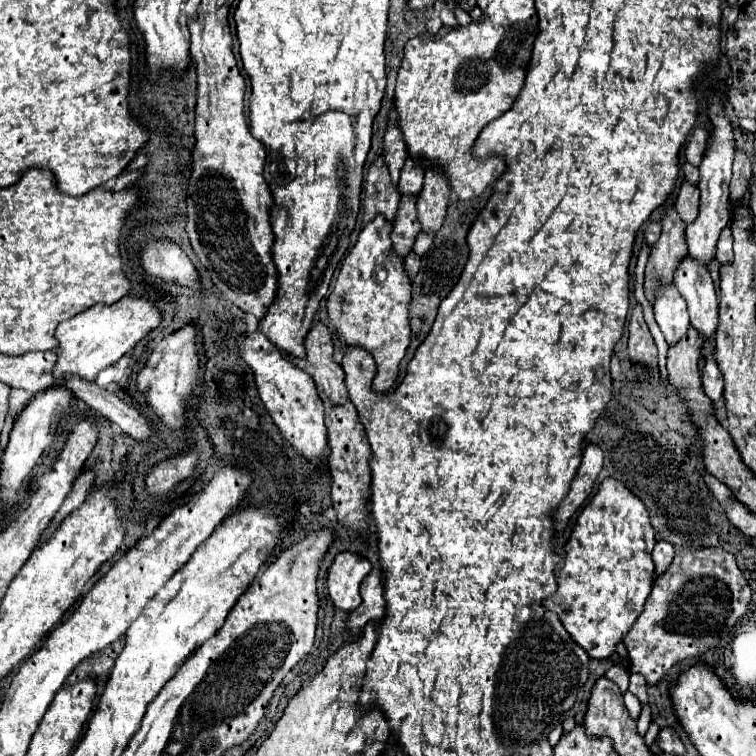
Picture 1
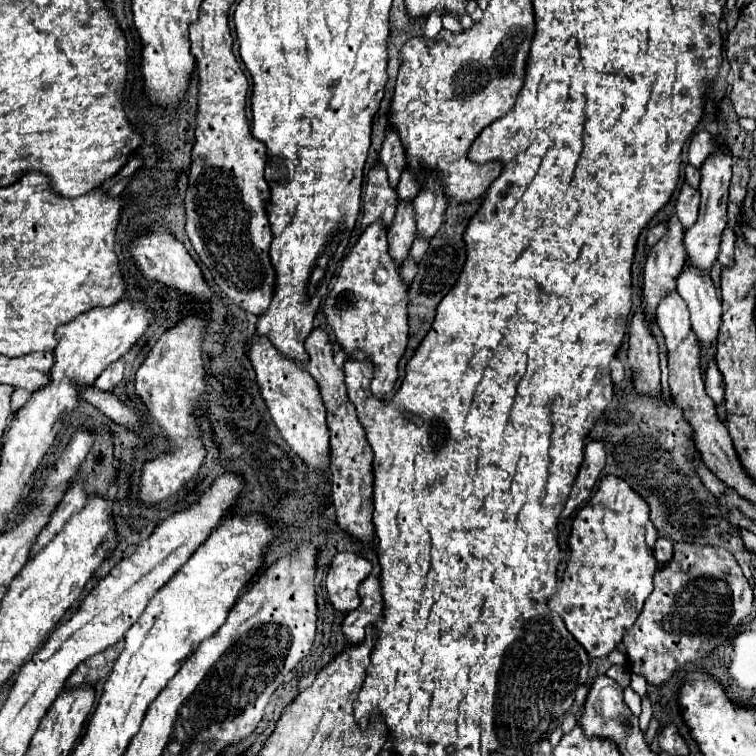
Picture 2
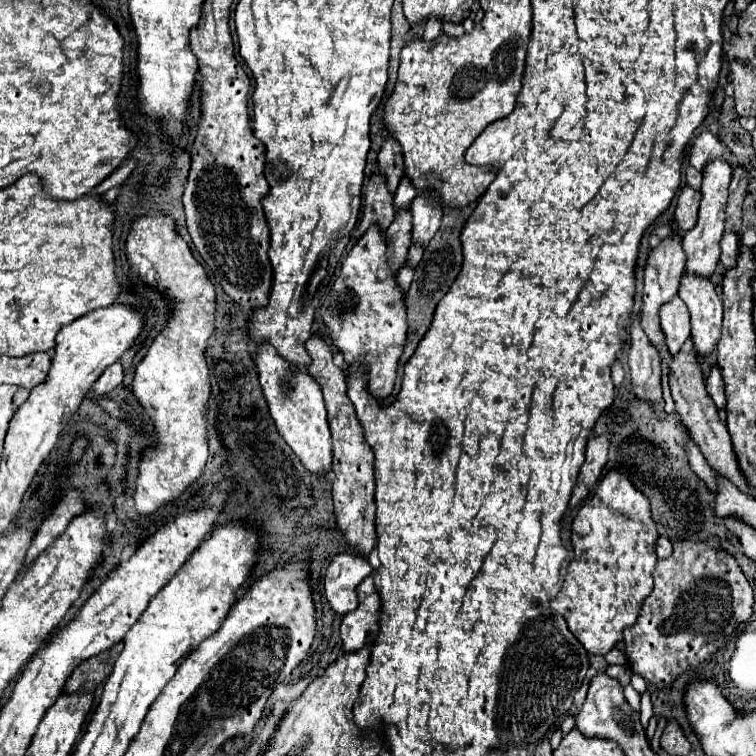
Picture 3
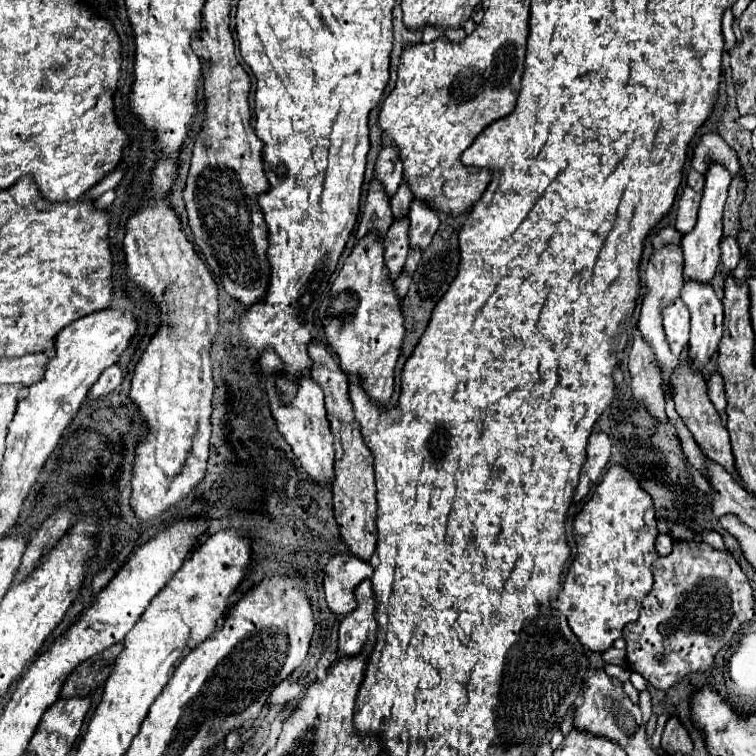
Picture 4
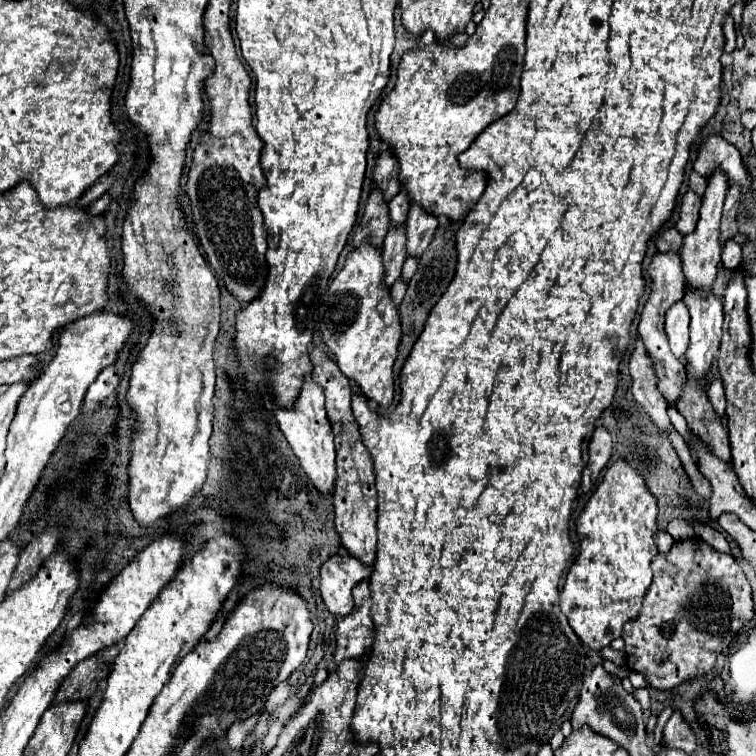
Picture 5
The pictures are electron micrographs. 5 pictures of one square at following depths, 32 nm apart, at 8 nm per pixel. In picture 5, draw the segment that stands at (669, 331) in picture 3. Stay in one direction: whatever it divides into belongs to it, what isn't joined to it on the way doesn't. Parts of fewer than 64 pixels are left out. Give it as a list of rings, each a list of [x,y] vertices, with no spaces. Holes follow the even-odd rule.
[[[680,300],[670,308],[670,312],[666,312],[666,334],[668,334],[672,354],[676,358],[682,358],[688,348],[688,326],[690,326],[688,308]]]

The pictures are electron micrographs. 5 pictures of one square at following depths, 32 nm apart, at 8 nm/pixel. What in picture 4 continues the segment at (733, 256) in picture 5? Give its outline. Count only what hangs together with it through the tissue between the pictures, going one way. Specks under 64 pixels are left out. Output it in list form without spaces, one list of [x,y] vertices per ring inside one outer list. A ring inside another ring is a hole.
[[[724,238],[722,240],[722,264],[728,268],[728,270],[734,270],[742,258],[742,252],[740,252],[740,246],[736,242],[736,238]]]

